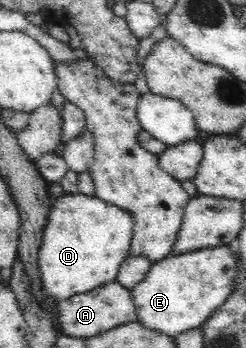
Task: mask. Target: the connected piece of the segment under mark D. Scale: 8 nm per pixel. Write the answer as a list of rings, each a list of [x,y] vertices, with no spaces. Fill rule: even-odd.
[[[83,192],[61,194],[50,197],[51,210],[44,225],[42,242],[38,251],[38,268],[44,291],[53,302],[71,299],[73,295],[81,295],[97,289],[106,283],[116,281],[121,262],[128,256],[133,233],[133,220],[129,212],[95,196]]]

